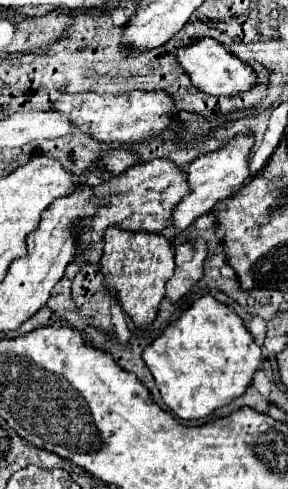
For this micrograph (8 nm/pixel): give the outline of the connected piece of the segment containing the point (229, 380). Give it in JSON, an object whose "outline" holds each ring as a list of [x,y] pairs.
{"outline":[[[209,294],[195,300],[193,306],[187,312],[183,312],[179,320],[169,324],[167,330],[145,348],[143,360],[155,378],[155,384],[163,396],[163,402],[179,418],[185,418],[185,420],[203,420],[215,410],[227,406],[251,386],[255,372],[263,368],[261,348],[255,344],[253,336],[245,328],[245,322],[235,312],[231,312],[225,304],[217,302]]]}

